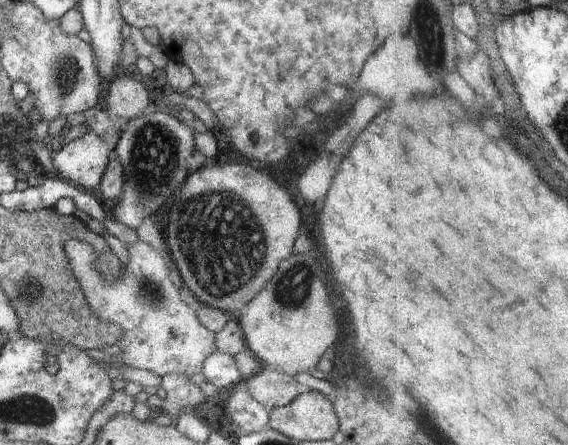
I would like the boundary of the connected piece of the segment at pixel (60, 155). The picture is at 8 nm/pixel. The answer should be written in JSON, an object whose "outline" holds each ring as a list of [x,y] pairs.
{"outline":[[[88,130],[85,135],[65,144],[62,148],[55,148],[52,156],[55,172],[59,178],[73,186],[82,188],[84,191],[94,192],[107,167],[111,149],[110,146],[100,140],[100,137],[94,131]]]}

